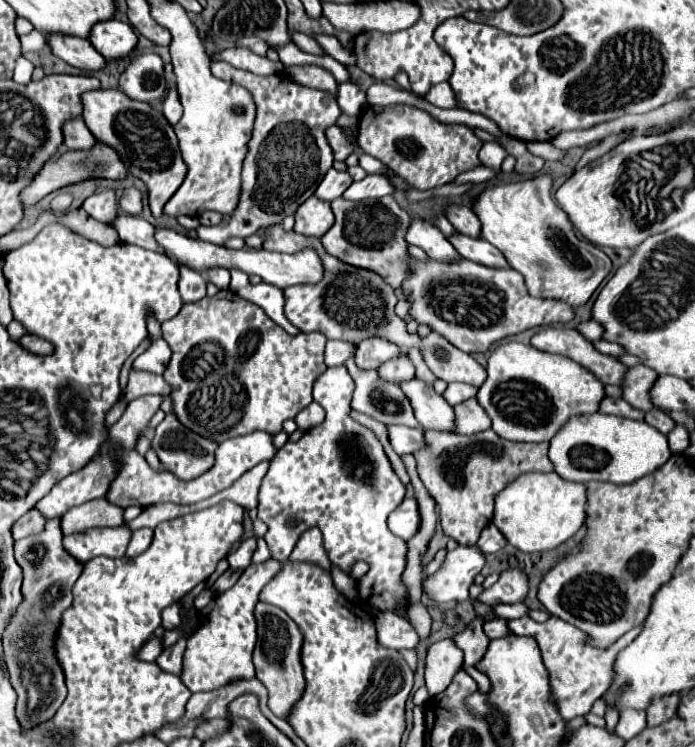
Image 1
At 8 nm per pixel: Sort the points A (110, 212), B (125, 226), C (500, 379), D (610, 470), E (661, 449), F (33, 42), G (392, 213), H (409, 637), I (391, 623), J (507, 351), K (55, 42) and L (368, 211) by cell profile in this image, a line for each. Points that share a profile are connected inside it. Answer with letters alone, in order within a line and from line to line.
A
B
C J
D E
F
G L
H I
K

